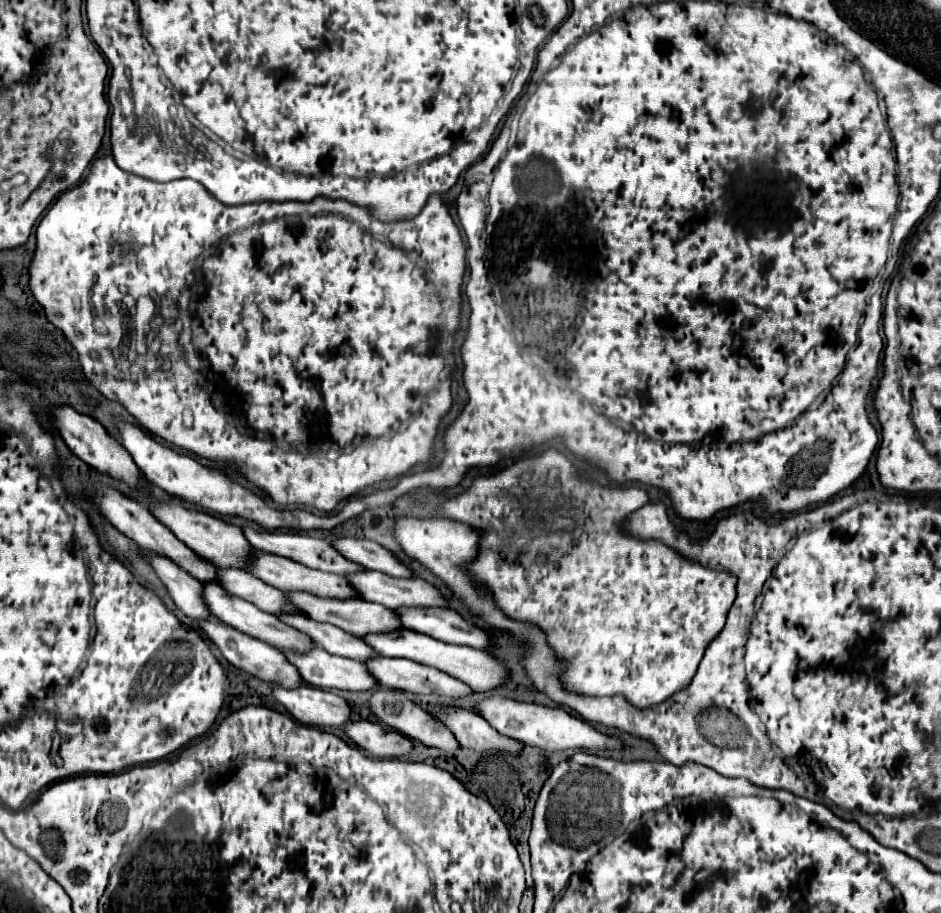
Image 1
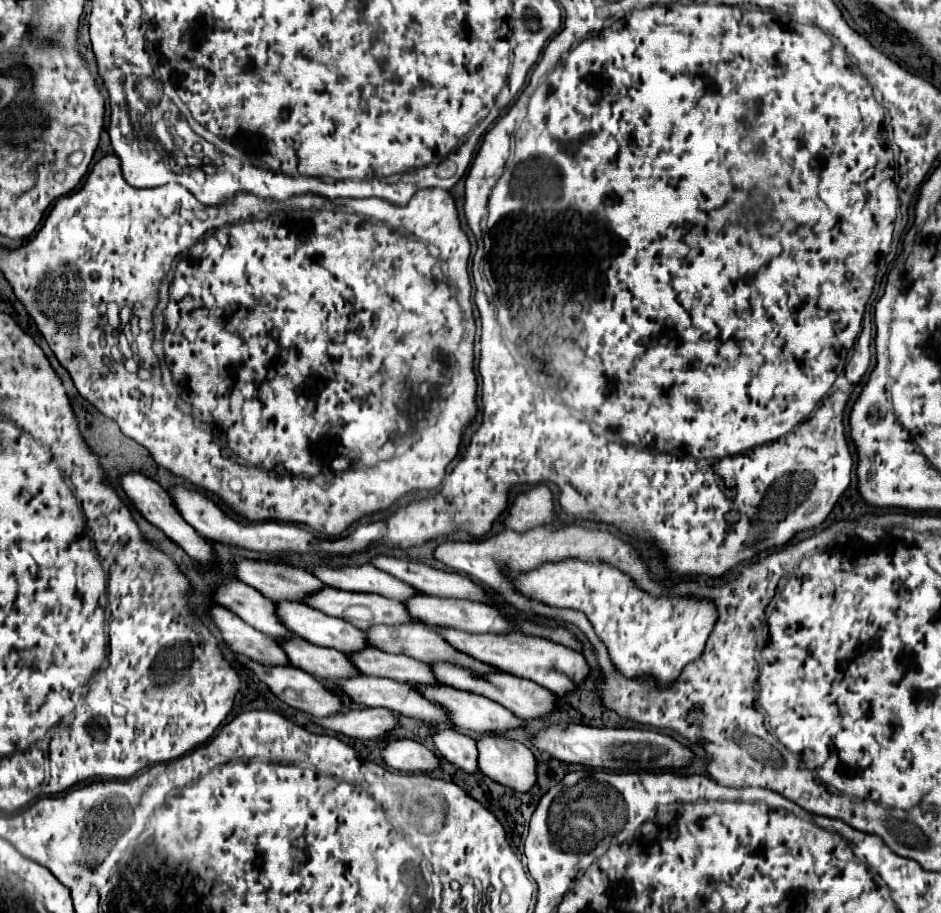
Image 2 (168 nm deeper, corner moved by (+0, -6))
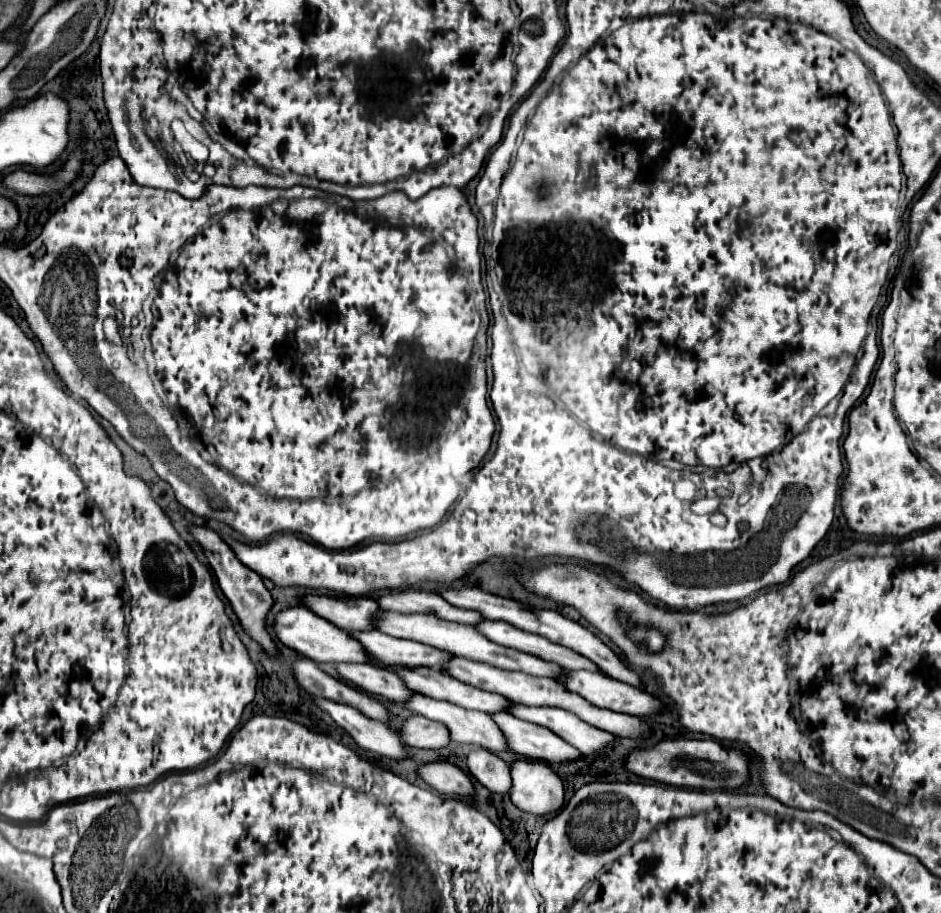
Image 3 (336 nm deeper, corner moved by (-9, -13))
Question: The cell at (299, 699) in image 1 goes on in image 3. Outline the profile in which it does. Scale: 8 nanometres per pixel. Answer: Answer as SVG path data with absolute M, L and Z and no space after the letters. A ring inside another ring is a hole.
M411 716L397 726L399 740L413 748L443 748L449 744L449 734L439 722L431 722L423 716Z

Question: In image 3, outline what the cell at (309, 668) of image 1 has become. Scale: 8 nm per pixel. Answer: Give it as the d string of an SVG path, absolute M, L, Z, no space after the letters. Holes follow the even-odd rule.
M413 694L413 696L409 696L407 700L403 700L403 702L395 702L395 704L407 708L407 710L413 712L413 714L419 714L419 716L425 716L425 718L429 718L429 720L435 720L435 722L445 724L447 730L449 730L451 740L457 742L457 744L471 744L471 746L487 748L487 750L491 750L491 752L503 752L503 750L509 750L507 744L503 742L501 730L495 726L495 722L491 722L491 718L489 718L485 712L465 710L465 708L455 706L455 704L451 704L451 702L435 700L435 698L429 698L429 696L423 696L423 694Z

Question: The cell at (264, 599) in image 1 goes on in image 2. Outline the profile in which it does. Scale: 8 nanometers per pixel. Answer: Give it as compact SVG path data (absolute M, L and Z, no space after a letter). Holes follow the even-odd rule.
M278 603L278 615L292 633L296 633L302 639L308 639L310 643L332 647L342 653L370 647L370 643L366 643L366 633L362 629L356 629L344 619L330 617L306 603Z

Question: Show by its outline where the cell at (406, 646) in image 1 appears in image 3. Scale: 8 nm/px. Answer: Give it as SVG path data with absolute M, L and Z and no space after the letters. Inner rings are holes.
M511 702L507 706L509 714L515 718L539 724L555 732L559 738L575 746L583 754L593 754L601 750L605 744L613 742L613 734L599 730L587 722L583 722L577 714L563 710L563 708L553 708L553 706L525 706L519 702Z

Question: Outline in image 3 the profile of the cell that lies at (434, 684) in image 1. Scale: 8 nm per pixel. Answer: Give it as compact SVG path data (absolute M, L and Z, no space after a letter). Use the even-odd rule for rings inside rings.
M495 712L489 716L503 732L509 750L515 754L521 754L531 760L543 760L547 764L575 760L581 756L581 752L577 752L571 744L567 744L563 738L543 726L523 722L505 712Z

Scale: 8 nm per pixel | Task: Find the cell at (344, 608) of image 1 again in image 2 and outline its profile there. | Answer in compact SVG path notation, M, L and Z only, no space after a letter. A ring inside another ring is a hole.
M378 625L378 627L370 627L366 629L366 635L372 643L372 647L382 649L386 653L404 653L408 657L414 657L418 661L424 663L438 663L438 661L452 661L454 665L466 667L470 671L474 671L476 675L488 675L490 671L498 671L496 667L490 667L488 663L482 663L470 655L462 655L462 651L458 651L456 647L450 647L442 635L436 635L432 629L422 627L422 625L398 625L398 627L386 627L386 625Z

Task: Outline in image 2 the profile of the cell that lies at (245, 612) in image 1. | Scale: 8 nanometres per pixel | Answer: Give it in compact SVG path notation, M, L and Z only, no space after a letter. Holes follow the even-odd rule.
M302 637L280 641L280 645L294 667L304 669L318 679L350 679L350 675L362 675L360 671L354 671L354 663L336 649L318 647Z

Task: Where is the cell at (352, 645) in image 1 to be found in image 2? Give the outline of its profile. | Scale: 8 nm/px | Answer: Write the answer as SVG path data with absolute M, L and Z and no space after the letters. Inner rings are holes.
M368 647L366 651L358 651L348 657L364 675L396 679L400 683L410 685L442 685L436 679L434 671L430 671L428 663L422 663L406 655L392 655Z

